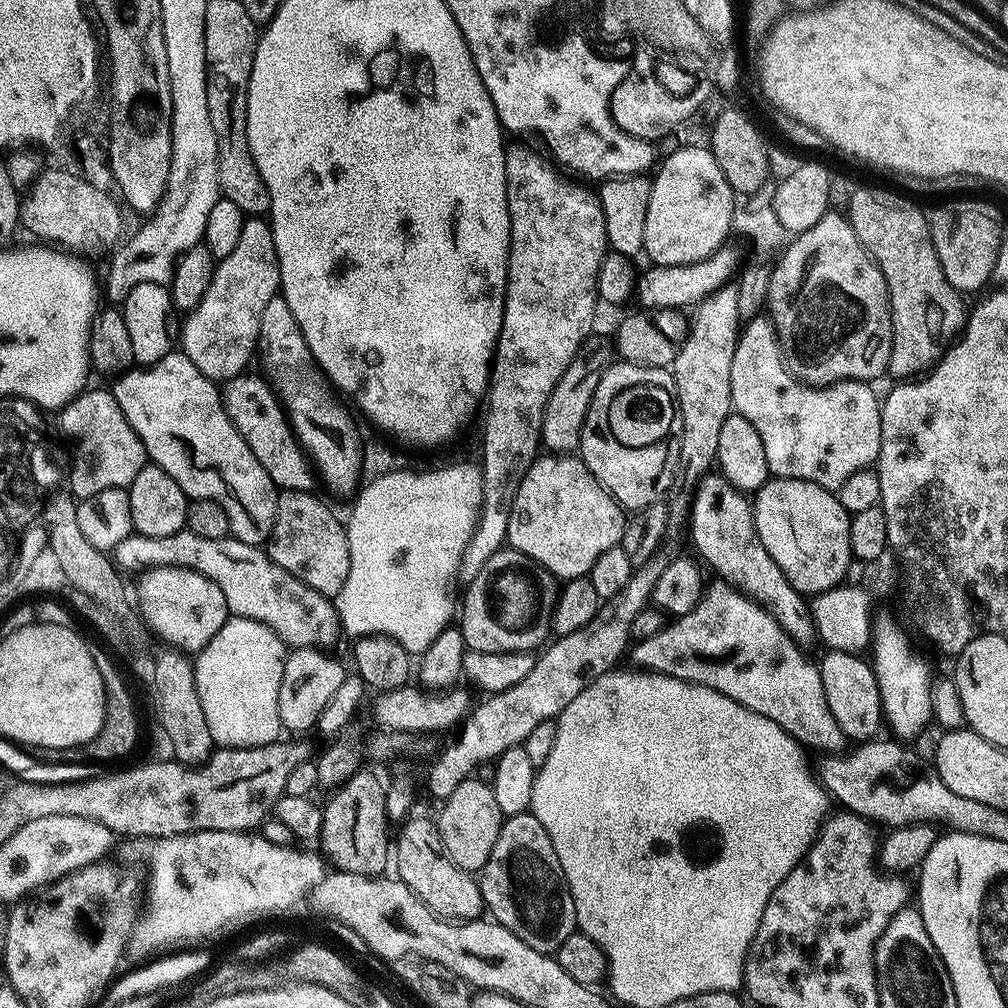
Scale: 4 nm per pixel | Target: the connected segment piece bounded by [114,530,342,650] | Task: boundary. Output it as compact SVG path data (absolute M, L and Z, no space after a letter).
M187 530L166 538L133 534L118 542L114 560L123 571L125 568L128 572L135 568L146 570L172 565L200 572L207 580L214 582L218 590L222 590L222 598L226 598L226 606L232 616L245 616L262 622L292 648L328 650L342 636L335 603L329 597L318 594L318 590L310 585L302 583L294 574L282 570L282 566L274 563L263 547L231 538L198 538L198 534Z

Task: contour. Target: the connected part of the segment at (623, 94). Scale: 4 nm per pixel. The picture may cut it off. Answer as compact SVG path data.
M639 48L635 49L630 67L612 95L612 117L622 131L636 140L657 142L663 136L670 135L679 124L686 123L707 102L709 85L704 82L697 83L688 96L674 97L658 82L654 59L652 60L646 49Z

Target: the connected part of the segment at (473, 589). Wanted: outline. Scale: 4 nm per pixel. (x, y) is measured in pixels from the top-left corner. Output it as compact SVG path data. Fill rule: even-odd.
M511 546L495 552L463 591L464 605L458 608L458 627L471 651L531 653L553 635L557 577Z

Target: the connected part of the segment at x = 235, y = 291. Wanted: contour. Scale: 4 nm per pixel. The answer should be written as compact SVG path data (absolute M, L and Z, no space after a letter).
M264 218L245 219L242 226L242 238L238 238L238 246L226 254L224 260L219 261L216 269L212 271L210 284L196 301L194 307L187 313L188 316L178 328L178 340L182 343L182 350L202 370L206 378L223 382L232 380L245 371L248 363L253 363L256 352L256 339L260 337L260 323L262 322L262 310L266 310L266 302L270 302L273 296L280 291L280 271L278 270L278 258L272 241L272 226Z

